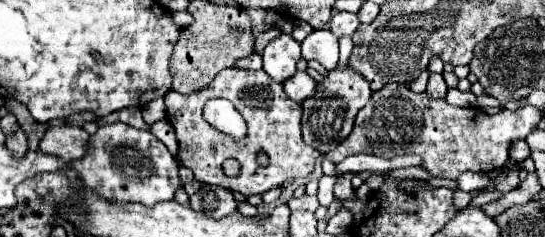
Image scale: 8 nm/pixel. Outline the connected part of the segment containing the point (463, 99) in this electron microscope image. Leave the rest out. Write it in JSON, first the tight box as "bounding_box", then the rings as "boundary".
{"bounding_box":[446,89,476,107],"boundary":[[[448,89],[446,101],[456,107],[476,107],[476,95],[474,93],[462,93],[458,89]]]}

